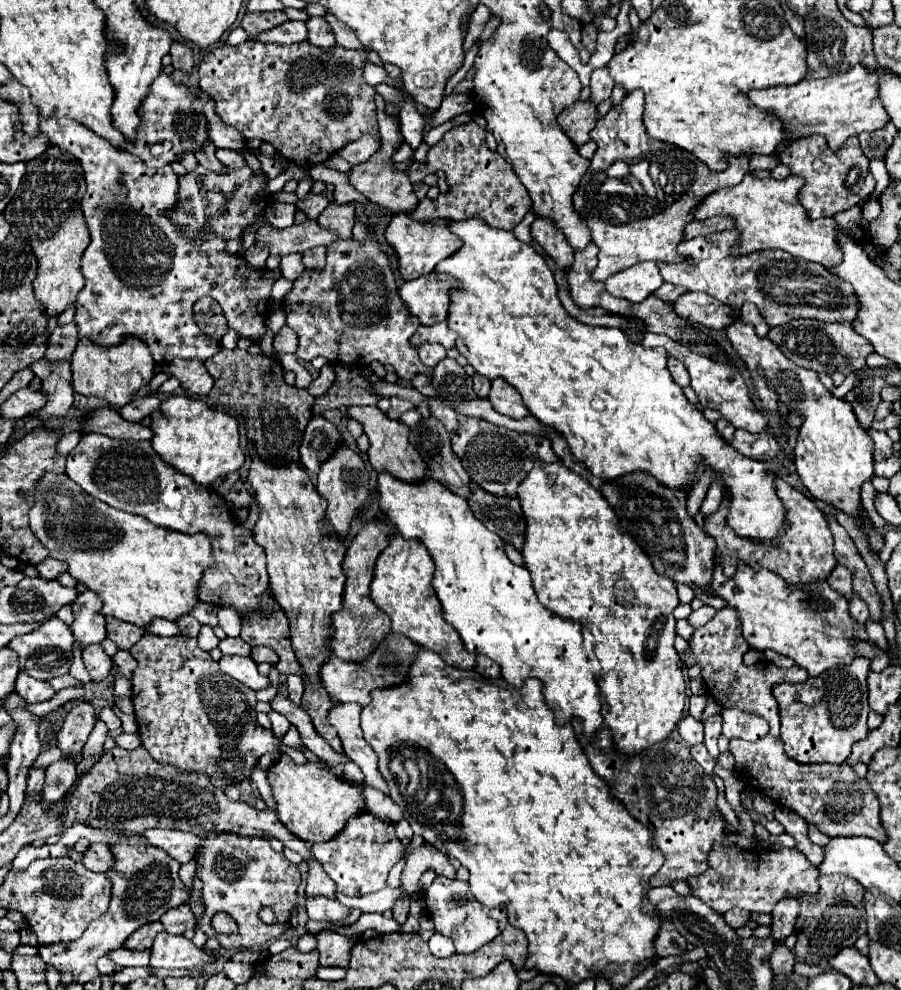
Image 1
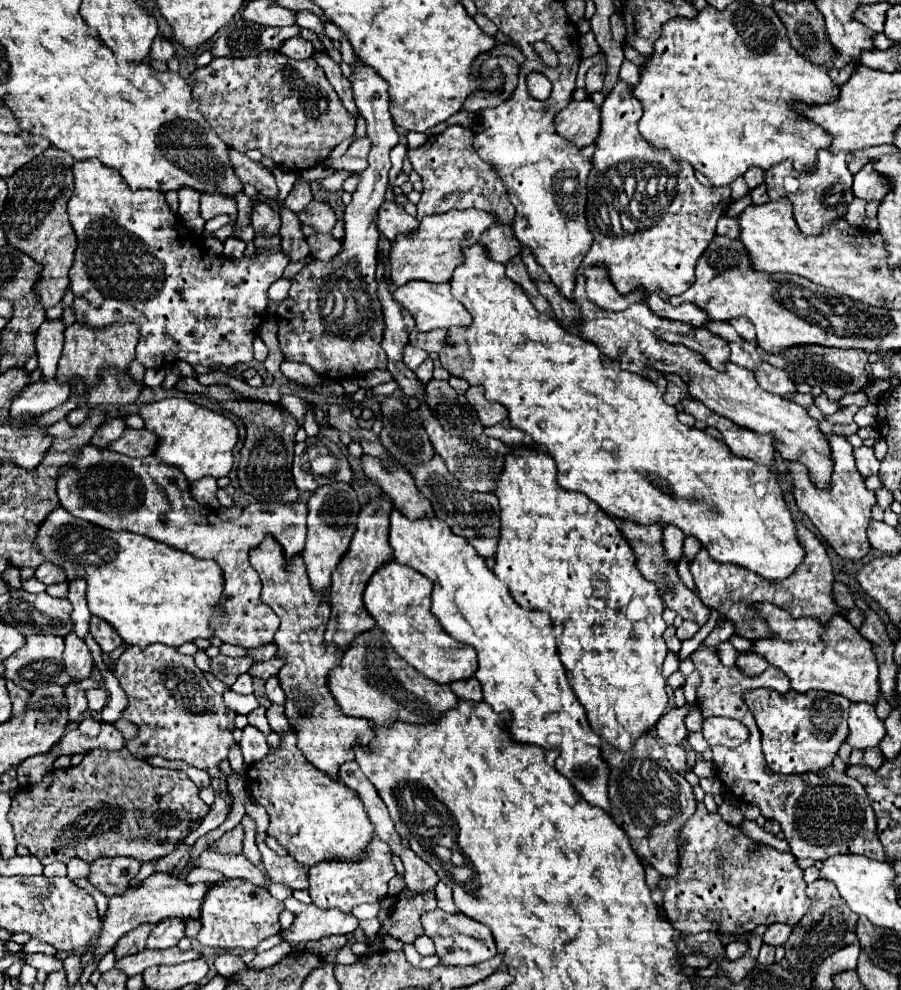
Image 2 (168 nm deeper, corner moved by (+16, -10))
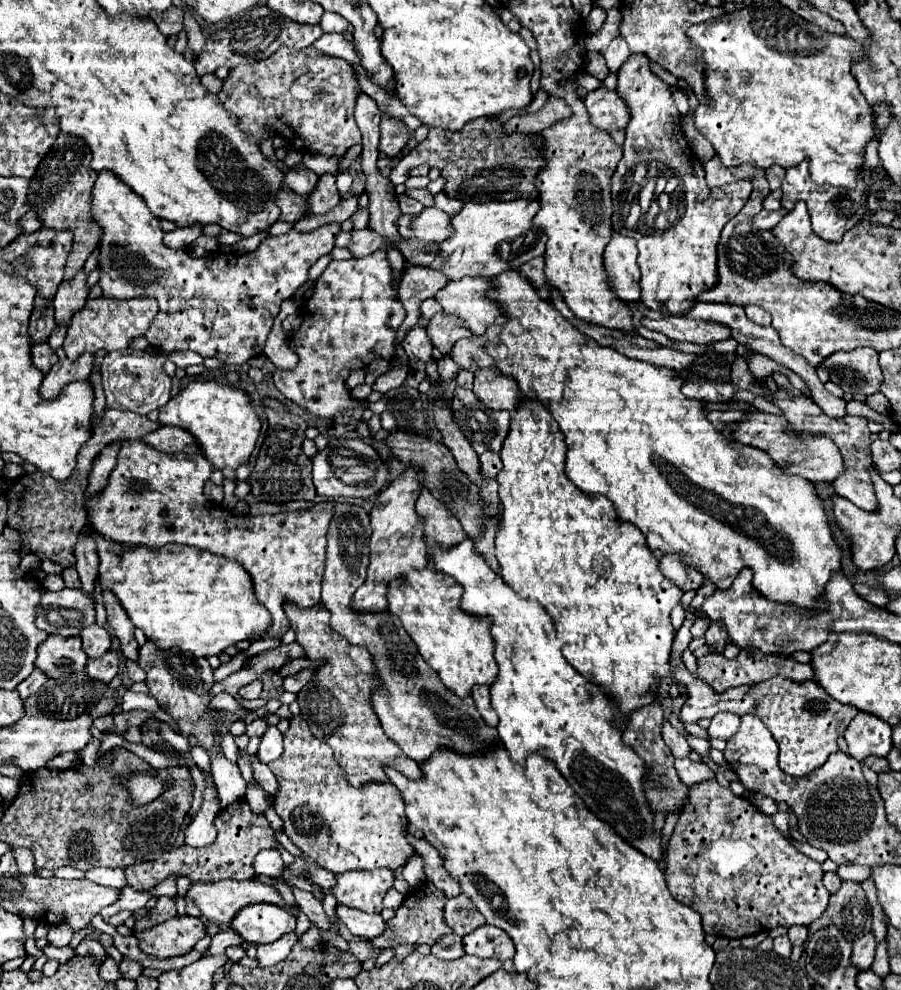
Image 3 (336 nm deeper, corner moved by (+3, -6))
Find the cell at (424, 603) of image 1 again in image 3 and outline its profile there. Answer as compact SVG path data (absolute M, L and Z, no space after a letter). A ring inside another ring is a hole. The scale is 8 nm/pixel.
M431 568L411 570L405 576L389 584L387 602L389 612L393 612L403 628L409 632L423 660L435 668L443 684L457 692L457 696L467 696L475 684L493 684L497 678L497 664L493 658L493 638L487 620L477 620L461 608L457 608L461 598L461 588L445 572L435 572Z

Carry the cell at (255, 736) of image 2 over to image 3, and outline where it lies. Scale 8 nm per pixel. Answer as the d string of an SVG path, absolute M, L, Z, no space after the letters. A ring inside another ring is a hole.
M257 718L257 720L253 720L251 724L247 724L247 732L245 732L245 734L247 734L249 738L253 738L253 736L263 738L265 730L267 730L267 722L265 722L263 718Z

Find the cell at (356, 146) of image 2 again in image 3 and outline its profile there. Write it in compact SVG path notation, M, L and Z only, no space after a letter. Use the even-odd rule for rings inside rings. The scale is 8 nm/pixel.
M383 114L381 120L381 142L379 142L379 152L387 156L397 156L407 142L407 128L401 120L391 118Z

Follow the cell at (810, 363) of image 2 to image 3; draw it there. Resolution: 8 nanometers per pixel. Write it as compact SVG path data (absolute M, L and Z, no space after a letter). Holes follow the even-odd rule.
M857 348L853 352L835 352L827 356L819 368L825 368L831 382L843 388L845 394L875 394L883 382L879 368L879 352L873 348Z

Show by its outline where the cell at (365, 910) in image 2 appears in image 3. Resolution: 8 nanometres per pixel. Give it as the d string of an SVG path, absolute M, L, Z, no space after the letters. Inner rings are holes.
M391 888L383 898L383 906L389 910L397 910L401 906L401 900L405 900L405 896L401 892L397 892L395 888Z

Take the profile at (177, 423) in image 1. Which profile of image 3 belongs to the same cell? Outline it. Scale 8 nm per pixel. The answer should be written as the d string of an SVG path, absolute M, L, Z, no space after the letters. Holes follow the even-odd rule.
M191 382L159 410L159 424L173 424L187 430L195 438L199 452L217 470L237 470L247 464L261 430L259 416L251 408L249 396L243 390L221 386L217 382Z

